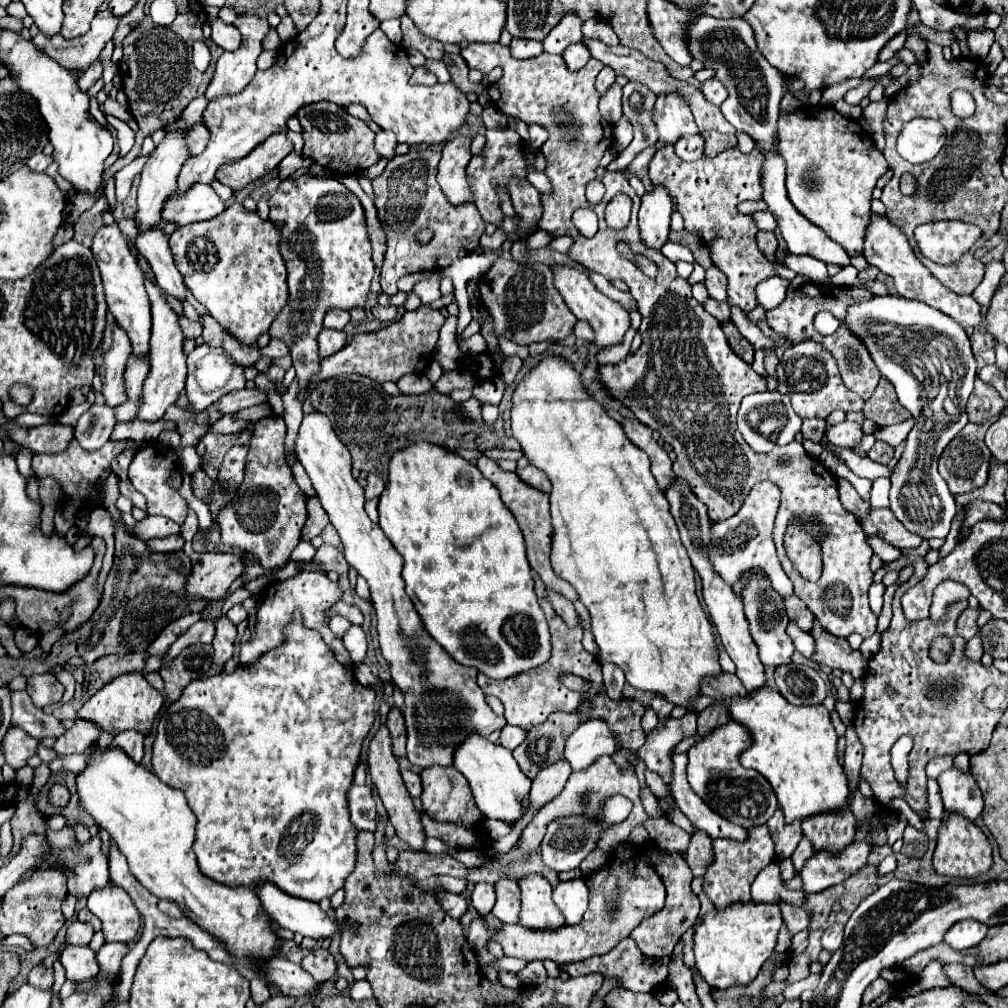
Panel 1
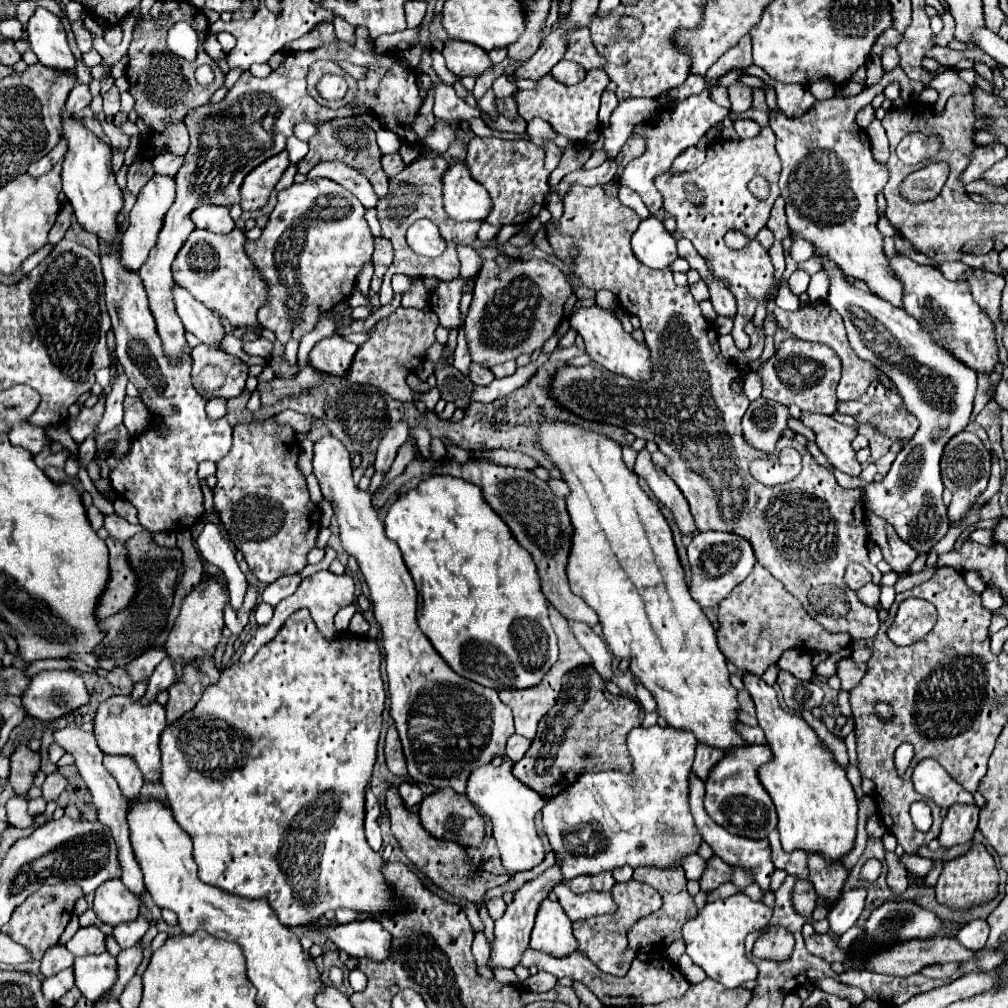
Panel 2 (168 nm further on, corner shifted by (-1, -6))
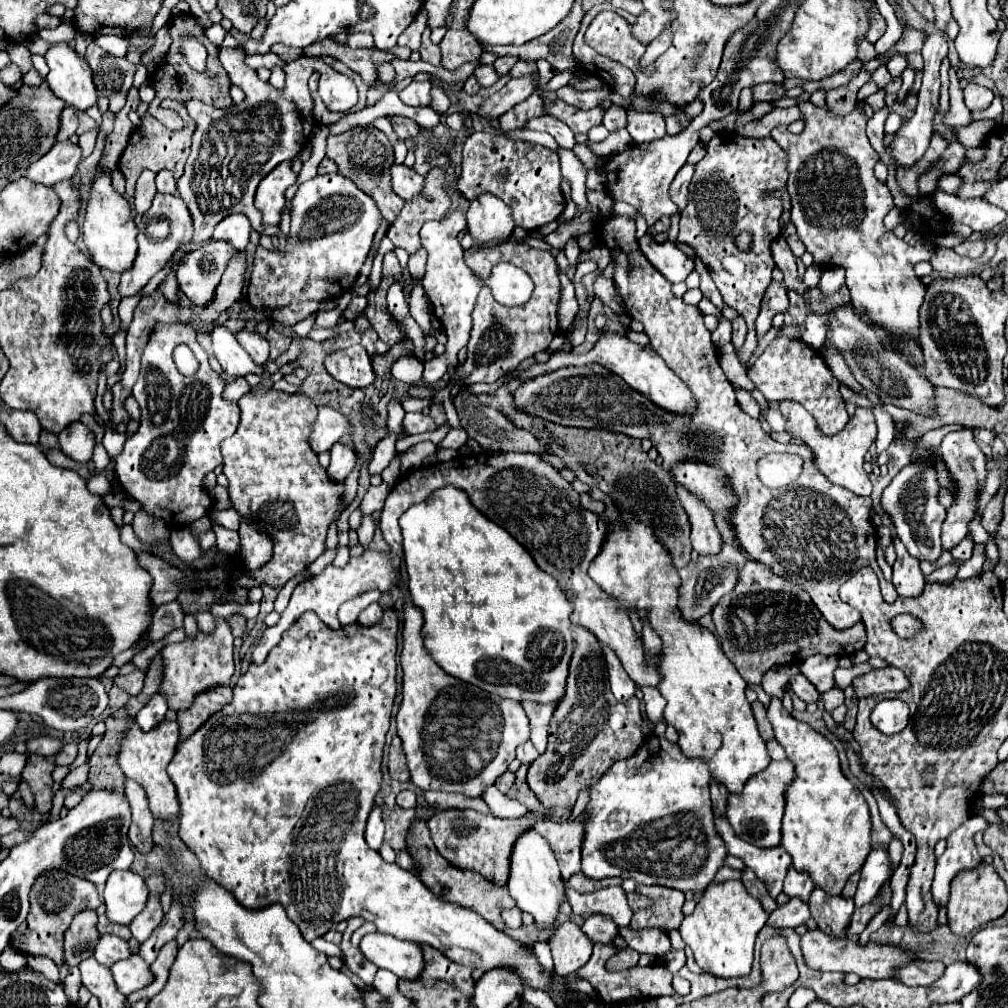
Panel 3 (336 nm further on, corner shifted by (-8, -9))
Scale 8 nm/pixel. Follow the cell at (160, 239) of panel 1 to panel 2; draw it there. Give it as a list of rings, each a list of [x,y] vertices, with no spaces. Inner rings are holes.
[[[176,286],[172,292],[174,292],[178,316],[186,328],[186,332],[192,332],[200,342],[222,350],[222,346],[220,346],[220,342],[224,338],[222,320],[210,308],[206,308],[202,302],[196,302],[184,288]]]

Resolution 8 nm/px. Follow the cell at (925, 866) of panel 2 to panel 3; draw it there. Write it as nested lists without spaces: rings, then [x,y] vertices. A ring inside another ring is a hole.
[[[973,815],[963,823],[957,831],[953,831],[947,837],[947,849],[945,853],[937,859],[937,869],[935,869],[935,881],[933,881],[933,899],[935,905],[945,905],[949,899],[949,883],[951,879],[963,871],[963,869],[973,869],[979,865],[979,853],[975,847],[975,833],[985,831],[987,821],[979,815]]]

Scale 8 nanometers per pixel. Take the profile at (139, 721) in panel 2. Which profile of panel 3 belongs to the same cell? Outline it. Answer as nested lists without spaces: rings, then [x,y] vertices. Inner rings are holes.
[[[133,721],[127,731],[121,735],[119,741],[119,767],[123,769],[123,773],[131,779],[135,779],[139,785],[143,785],[143,789],[147,791],[147,799],[149,799],[149,807],[151,813],[157,819],[175,819],[179,815],[179,801],[177,801],[177,793],[175,787],[167,775],[167,765],[175,755],[175,747],[179,743],[179,725],[177,721],[163,721],[159,723],[159,727],[153,727],[151,731],[139,731],[137,721]]]

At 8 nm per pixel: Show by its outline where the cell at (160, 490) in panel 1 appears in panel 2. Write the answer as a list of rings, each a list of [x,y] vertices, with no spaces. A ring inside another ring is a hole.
[[[120,254],[102,256],[102,272],[106,278],[106,306],[116,334],[116,356],[128,380],[140,392],[142,404],[152,416],[162,418],[164,430],[150,426],[132,438],[130,452],[110,470],[112,488],[120,498],[132,502],[138,510],[138,522],[150,532],[192,528],[204,514],[204,496],[196,476],[202,460],[218,462],[228,454],[232,444],[232,426],[226,416],[212,420],[206,416],[206,398],[192,386],[190,346],[184,348],[180,360],[170,360],[156,332],[156,322],[148,306],[148,296],[136,272],[124,272]]]

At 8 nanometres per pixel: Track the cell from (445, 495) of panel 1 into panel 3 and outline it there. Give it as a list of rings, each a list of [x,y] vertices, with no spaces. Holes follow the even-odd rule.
[[[441,487],[439,491],[435,491],[435,495],[431,495],[431,499],[419,503],[419,505],[411,505],[399,519],[401,531],[403,531],[403,559],[405,559],[405,571],[409,577],[409,591],[413,595],[413,603],[423,611],[423,639],[425,639],[425,647],[429,649],[431,657],[439,663],[439,667],[443,671],[447,671],[449,675],[467,681],[471,685],[477,685],[489,693],[495,693],[499,697],[507,697],[507,699],[529,699],[529,701],[537,701],[537,703],[549,703],[549,701],[559,701],[565,693],[565,679],[567,679],[567,669],[569,669],[569,659],[571,659],[571,631],[569,631],[569,615],[571,615],[571,603],[567,601],[567,597],[563,595],[563,591],[559,589],[557,581],[547,575],[545,571],[541,571],[535,561],[531,559],[531,555],[527,551],[523,551],[523,547],[519,547],[519,543],[507,533],[503,531],[503,527],[499,527],[497,523],[491,523],[481,511],[475,511],[475,507],[471,507],[471,501],[467,501],[467,495],[463,495],[463,491],[459,491],[457,487]]]

